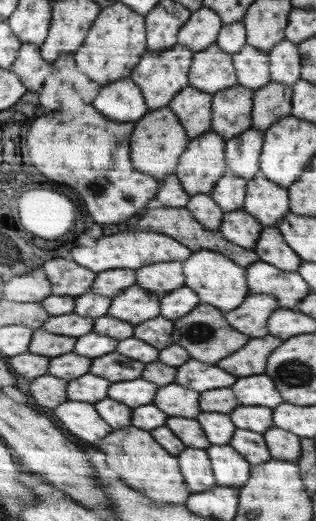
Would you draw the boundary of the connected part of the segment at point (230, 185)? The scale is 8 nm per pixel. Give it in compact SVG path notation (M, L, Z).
M230 169L219 178L214 190L211 190L211 198L217 202L217 206L224 212L239 210L245 200L246 180L235 176Z

